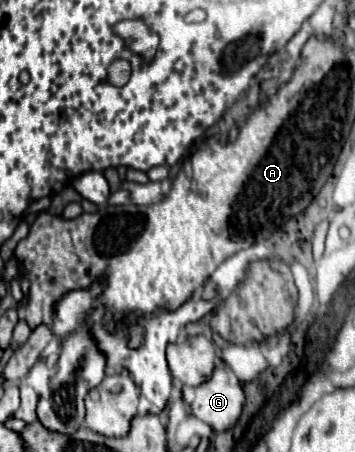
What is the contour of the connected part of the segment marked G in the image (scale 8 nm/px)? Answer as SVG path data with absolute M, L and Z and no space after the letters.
M218 364L212 378L204 384L200 384L196 388L196 398L192 402L192 414L204 422L208 422L216 432L226 432L232 430L242 414L244 408L244 390L240 386L240 382L228 372L228 368L224 364Z

